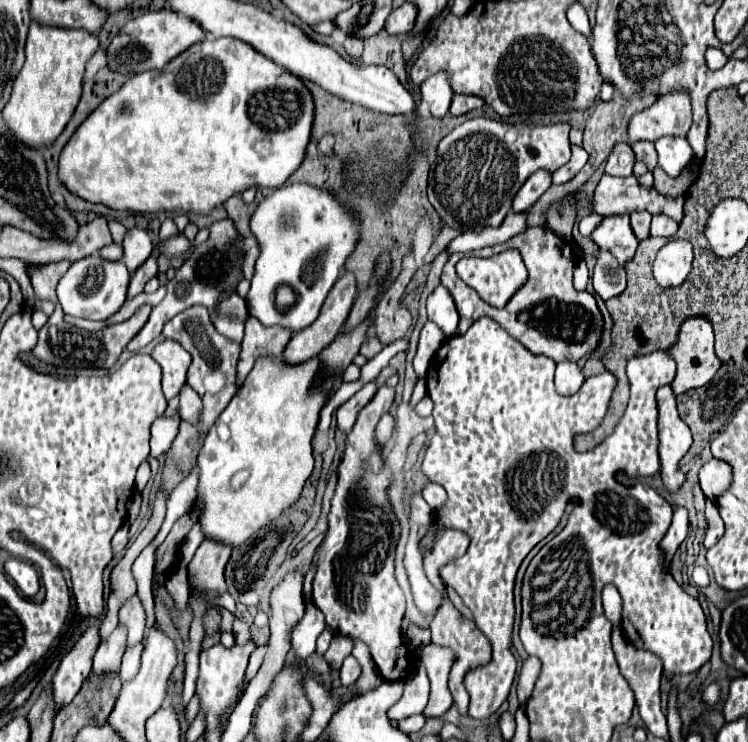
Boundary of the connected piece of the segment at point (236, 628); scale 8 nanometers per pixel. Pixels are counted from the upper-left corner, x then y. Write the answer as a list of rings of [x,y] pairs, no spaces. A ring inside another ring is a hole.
[[[234,622],[232,632],[234,632],[236,642],[240,642],[240,644],[244,644],[244,640],[250,640],[250,638],[252,638],[252,636],[250,636],[250,626],[244,624],[244,622]]]

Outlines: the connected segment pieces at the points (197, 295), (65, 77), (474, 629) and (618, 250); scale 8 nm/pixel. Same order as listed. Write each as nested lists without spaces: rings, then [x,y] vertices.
[[[230,218],[224,220],[216,220],[210,226],[210,236],[206,240],[206,244],[194,246],[190,256],[184,260],[184,264],[176,270],[176,276],[166,284],[168,286],[168,294],[166,298],[152,308],[150,320],[146,322],[146,326],[130,340],[128,350],[136,352],[142,346],[146,346],[148,342],[152,342],[156,336],[160,336],[162,326],[176,316],[178,312],[204,302],[206,308],[214,308],[224,294],[230,294],[236,290],[238,282],[242,280],[242,262],[244,262],[244,236],[238,232],[236,224]]]
[[[30,24],[26,42],[26,62],[14,80],[12,96],[4,108],[4,120],[14,136],[28,148],[42,150],[52,144],[70,116],[82,94],[82,74],[86,62],[98,48],[98,38],[84,30],[44,28],[42,24]]]
[[[444,595],[443,602],[439,609],[437,610],[431,623],[438,623],[433,627],[433,636],[432,642],[438,644],[438,646],[446,646],[450,648],[452,652],[456,655],[455,667],[451,668],[449,679],[448,679],[448,688],[454,696],[454,704],[458,706],[460,714],[466,716],[468,714],[468,692],[464,688],[464,672],[468,672],[468,668],[474,668],[474,666],[480,666],[480,664],[486,664],[488,662],[488,656],[490,656],[490,642],[488,638],[478,630],[478,626],[464,618],[454,605],[449,600],[449,598]]]
[[[606,216],[592,232],[592,240],[600,246],[600,250],[612,252],[620,266],[626,266],[638,250],[638,238],[630,228],[628,216]]]

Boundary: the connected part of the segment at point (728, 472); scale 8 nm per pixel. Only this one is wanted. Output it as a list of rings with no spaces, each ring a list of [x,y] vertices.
[[[712,458],[700,470],[700,488],[710,500],[716,500],[732,484],[732,468],[724,460]]]

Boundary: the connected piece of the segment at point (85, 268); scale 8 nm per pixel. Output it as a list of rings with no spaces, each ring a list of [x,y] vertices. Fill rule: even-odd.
[[[92,254],[70,264],[68,272],[58,282],[58,300],[62,304],[62,310],[70,316],[104,320],[124,304],[128,280],[130,280],[130,272],[120,260],[110,262],[100,258],[100,254]]]

